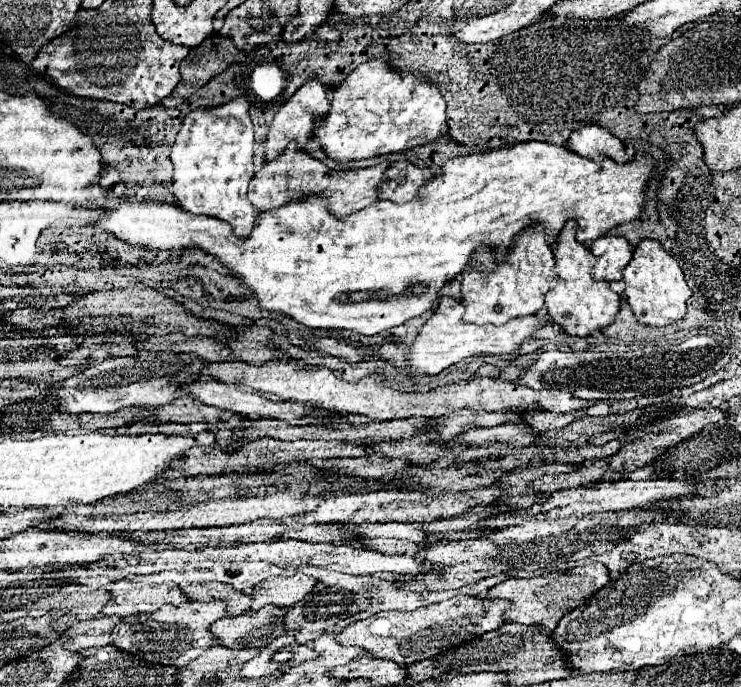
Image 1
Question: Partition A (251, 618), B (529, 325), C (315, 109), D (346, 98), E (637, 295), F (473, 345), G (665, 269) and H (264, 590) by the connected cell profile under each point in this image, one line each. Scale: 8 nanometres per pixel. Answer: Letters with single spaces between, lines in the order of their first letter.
A
B F
C
D
E G
H

